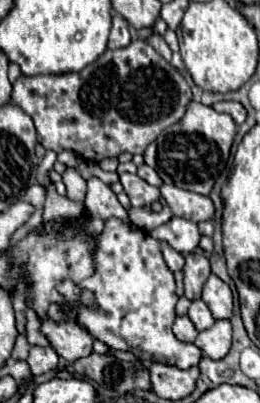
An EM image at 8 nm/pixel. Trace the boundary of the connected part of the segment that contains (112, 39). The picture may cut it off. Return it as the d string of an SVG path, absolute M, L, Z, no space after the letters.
M113 16L113 28L109 34L109 44L107 48L125 48L131 42L129 26L121 16Z

